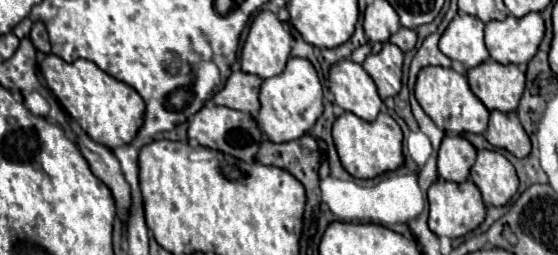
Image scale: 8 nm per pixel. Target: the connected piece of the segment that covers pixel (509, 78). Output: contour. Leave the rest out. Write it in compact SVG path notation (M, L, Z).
M486 60L468 70L468 84L488 110L514 112L524 92L524 72L516 64Z

